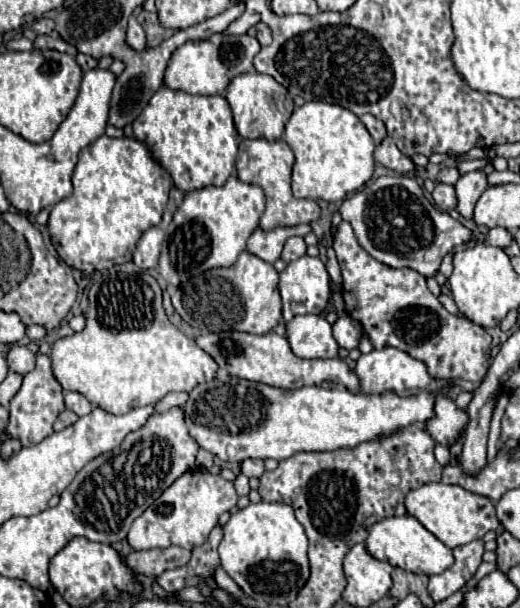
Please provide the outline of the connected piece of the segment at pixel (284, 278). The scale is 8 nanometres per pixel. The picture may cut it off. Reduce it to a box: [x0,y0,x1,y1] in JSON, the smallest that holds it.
[280,255,330,321]

